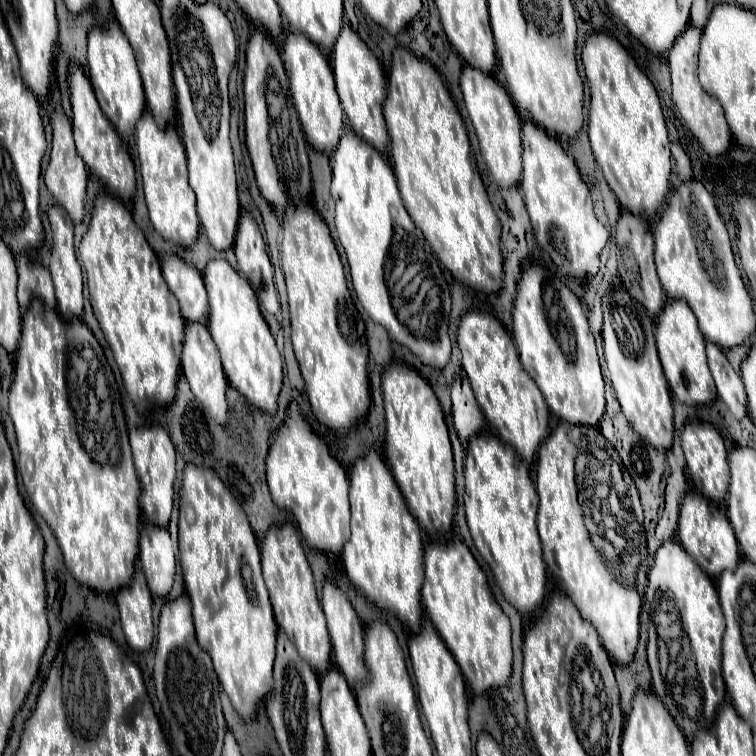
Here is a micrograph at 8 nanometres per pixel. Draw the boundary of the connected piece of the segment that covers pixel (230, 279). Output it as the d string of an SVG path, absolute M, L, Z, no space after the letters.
M209 261L203 279L211 307L207 327L221 353L231 387L235 387L251 405L273 415L277 411L277 395L283 379L283 361L269 325L261 317L251 285L227 261Z

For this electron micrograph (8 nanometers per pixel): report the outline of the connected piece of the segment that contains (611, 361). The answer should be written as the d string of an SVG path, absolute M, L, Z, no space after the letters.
M605 297L605 305L603 305L603 341L605 341L603 349L605 349L605 359L607 359L607 367L609 367L611 385L615 389L615 395L621 403L623 415L627 417L629 425L633 427L633 431L637 431L641 435L641 439L651 443L657 451L671 449L671 441L673 441L673 405L671 405L671 393L669 393L667 381L663 377L663 369L661 369L661 363L659 363L659 355L657 355L657 347L655 347L655 339L651 335L651 329L647 329L645 353L639 359L625 355L623 349L619 347L617 335L613 331L613 325L611 325L611 299Z

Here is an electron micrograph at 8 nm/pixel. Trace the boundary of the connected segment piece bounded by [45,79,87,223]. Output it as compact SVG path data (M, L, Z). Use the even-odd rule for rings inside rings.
M53 79L53 93L51 93L51 121L53 121L53 149L51 149L51 159L45 171L45 185L53 199L57 201L59 207L67 211L73 223L81 223L85 217L85 191L87 191L87 167L83 165L83 159L75 151L73 143L73 129L71 121L65 117L61 105L59 105L59 87Z

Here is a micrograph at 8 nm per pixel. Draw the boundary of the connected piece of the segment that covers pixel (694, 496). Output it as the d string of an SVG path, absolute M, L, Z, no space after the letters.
M691 491L685 495L681 503L681 519L677 529L677 539L683 545L683 549L693 557L693 561L711 577L717 579L723 571L733 571L739 565L739 545L733 535L733 529L725 517L725 513L719 511L719 507L713 509L713 505L699 493Z

